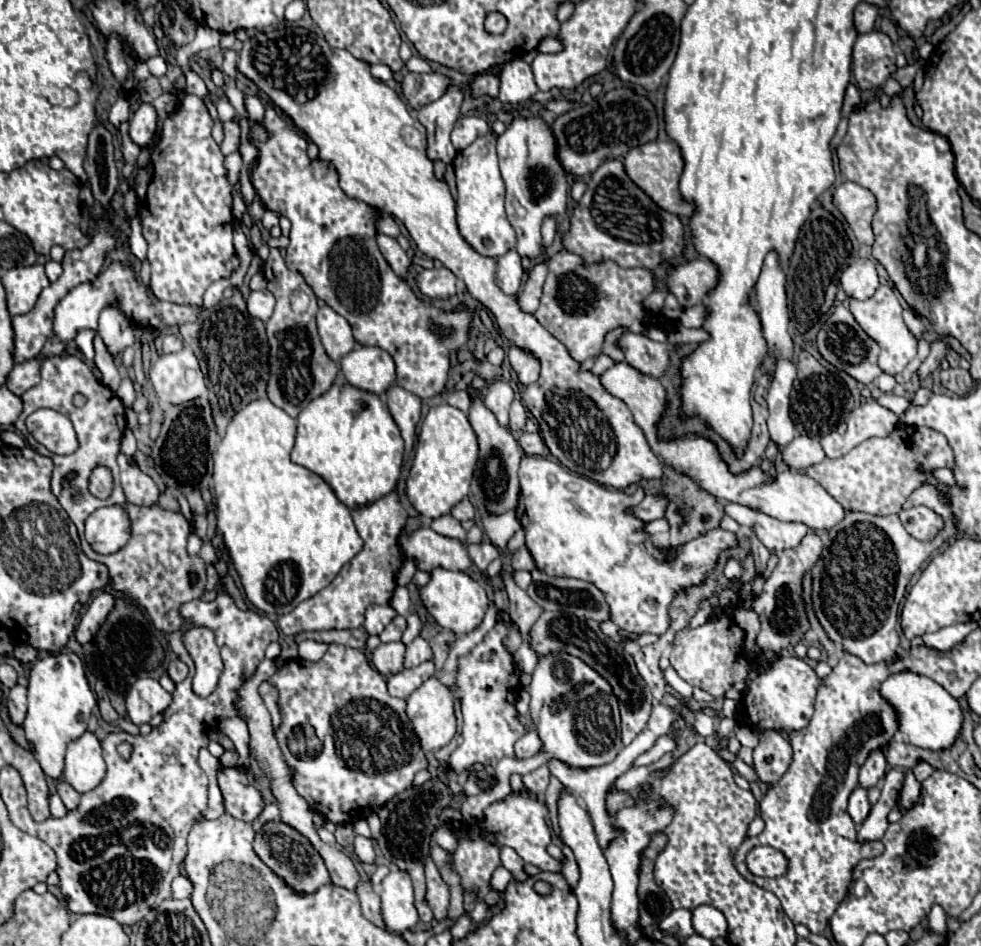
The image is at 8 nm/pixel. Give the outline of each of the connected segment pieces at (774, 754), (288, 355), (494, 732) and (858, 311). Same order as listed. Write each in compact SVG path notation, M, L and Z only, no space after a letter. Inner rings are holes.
M762 730L758 732L758 740L752 768L760 782L772 784L780 780L790 766L790 744L778 730Z
M270 248L270 256L266 260L266 266L270 266L272 272L272 294L276 298L276 308L272 318L266 322L266 336L268 336L268 386L266 386L266 396L272 404L276 404L278 408L282 408L288 416L296 418L312 400L320 398L322 394L326 394L330 390L330 386L334 384L336 376L338 376L338 366L336 362L332 362L324 348L322 342L318 338L316 332L316 312L318 312L318 304L316 304L316 296L312 292L312 288L306 284L304 276L300 272L292 272L280 250L278 248ZM294 290L302 290L308 294L310 298L310 306L306 312L296 314L290 308L290 296Z
M498 620L496 626L484 636L484 640L470 654L458 658L456 688L460 690L460 704L462 704L462 716L464 716L464 724L462 724L462 738L464 740L450 756L450 768L456 770L458 774L468 770L476 762L496 766L498 760L502 760L504 756L514 756L514 742L526 734L524 726L518 720L518 712L514 708L518 692L520 692L520 676L514 670L512 652L508 652L508 648L504 646L504 638L512 630L518 630L516 624L504 624L504 622Z
M880 286L876 290L876 294L872 298L864 300L864 302L850 298L850 312L854 314L860 328L872 340L876 340L876 344L882 348L880 358L878 358L878 366L882 368L882 372L886 372L890 376L900 374L906 368L906 364L916 356L918 340L914 338L914 334L906 328L906 324L902 320L902 306L900 306L900 300L898 300L896 292L890 286Z

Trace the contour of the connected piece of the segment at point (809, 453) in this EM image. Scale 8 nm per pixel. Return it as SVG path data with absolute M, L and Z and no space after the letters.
M798 436L794 438L784 450L782 450L782 460L788 468L794 470L804 470L808 466L814 466L826 458L822 446L818 440L808 438L808 436Z

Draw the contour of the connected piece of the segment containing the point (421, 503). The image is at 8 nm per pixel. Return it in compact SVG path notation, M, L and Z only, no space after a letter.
M448 404L432 406L420 426L416 456L406 478L406 494L414 510L432 520L450 514L452 508L470 492L470 480L476 468L476 460L478 442L466 414Z

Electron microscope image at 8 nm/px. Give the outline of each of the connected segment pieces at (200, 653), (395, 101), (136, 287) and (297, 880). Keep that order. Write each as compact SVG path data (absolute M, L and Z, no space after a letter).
M192 628L184 636L184 644L196 664L196 676L192 682L194 692L198 696L208 696L222 674L222 660L212 632L208 628Z
M280 22L274 28L260 30L256 36L244 42L240 50L238 70L248 80L252 80L260 88L260 92L264 92L294 122L294 126L308 136L308 140L318 146L318 158L322 162L328 162L328 166L336 170L340 188L350 198L362 200L372 208L380 208L402 220L420 252L434 260L440 260L456 278L462 276L468 292L496 316L502 334L512 344L528 350L540 360L540 378L524 390L522 398L526 402L526 408L538 420L540 434L552 456L556 456L572 472L616 490L624 490L632 484L638 484L640 480L658 480L662 476L662 464L652 454L642 430L632 420L628 406L622 400L606 394L598 376L594 376L592 372L580 372L580 364L570 360L566 348L554 336L550 336L534 316L524 314L518 308L516 296L502 294L502 290L494 282L496 260L478 256L460 236L456 226L454 198L448 190L448 184L434 178L432 162L426 156L424 126L412 116L412 112L390 86L372 78L370 66L366 62L356 60L346 50L338 50L336 54L316 32Z
M114 262L94 282L86 282L86 284L80 284L80 286L72 288L66 294L66 298L62 298L58 302L58 306L54 308L54 320L52 320L54 340L70 342L70 340L76 338L78 330L98 328L100 310L104 306L108 306L110 302L114 302L114 300L118 300L120 308L126 312L130 324L134 324L134 326L158 326L160 320L164 320L168 326L176 326L176 324L182 324L190 314L188 306L176 306L176 304L168 304L168 302L160 302L156 298L150 298L146 294L146 288L142 286L142 282L134 280L132 268L128 264Z
M282 822L264 824L256 836L254 850L274 872L278 872L278 876L282 876L292 888L298 888L300 892L314 892L318 886L330 884L328 870L318 852L314 852L312 844L300 832Z

